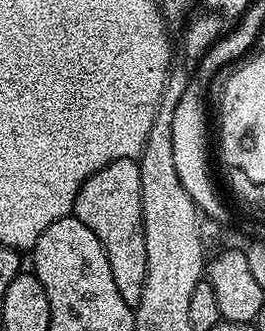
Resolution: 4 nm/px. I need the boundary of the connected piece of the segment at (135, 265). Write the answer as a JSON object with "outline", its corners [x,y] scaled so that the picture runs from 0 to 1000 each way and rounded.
{"outline":[[[445,480],[396,498],[396,511],[336,532],[291,583],[275,647],[321,680],[336,680],[336,692],[351,692],[351,704],[366,704],[366,728],[381,728],[381,740],[411,776],[411,813],[426,813],[426,852],[442,861],[442,885],[457,885],[457,897],[472,897],[472,909],[494,931],[517,924],[532,909],[532,885],[547,873],[547,837],[555,834],[540,598],[532,595],[532,523],[521,489],[506,480]]]}

